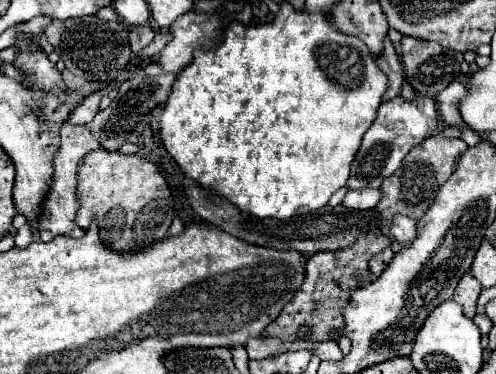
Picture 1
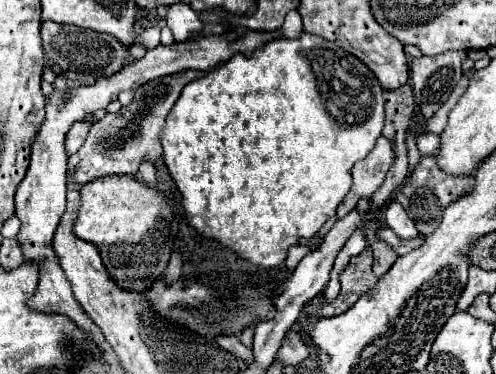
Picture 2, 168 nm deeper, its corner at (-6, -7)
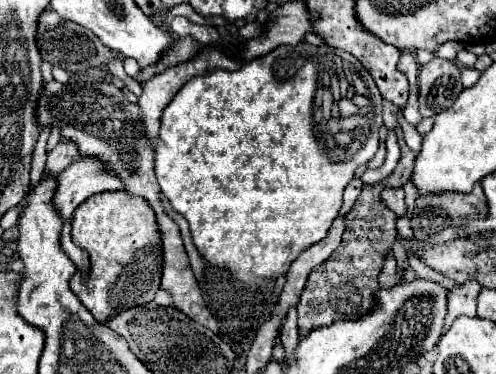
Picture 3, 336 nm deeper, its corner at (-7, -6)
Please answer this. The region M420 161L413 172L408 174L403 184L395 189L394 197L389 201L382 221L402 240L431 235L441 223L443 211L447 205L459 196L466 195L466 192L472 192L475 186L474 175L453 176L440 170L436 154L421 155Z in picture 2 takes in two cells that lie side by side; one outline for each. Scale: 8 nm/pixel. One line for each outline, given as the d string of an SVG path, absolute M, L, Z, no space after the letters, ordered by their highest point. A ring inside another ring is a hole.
M429 154L426 156L421 155L420 161L413 172L408 174L403 184L400 184L399 188L395 189L394 197L391 200L403 206L421 236L428 236L441 223L443 211L447 208L447 205L459 198L459 196L466 195L466 192L472 192L475 186L475 179L474 175L453 176L440 170L436 154L432 156Z
M389 201L384 214L383 224L392 230L398 238L412 240L412 238L421 236L413 220L411 220L405 209L403 209L403 206L400 206L395 201Z

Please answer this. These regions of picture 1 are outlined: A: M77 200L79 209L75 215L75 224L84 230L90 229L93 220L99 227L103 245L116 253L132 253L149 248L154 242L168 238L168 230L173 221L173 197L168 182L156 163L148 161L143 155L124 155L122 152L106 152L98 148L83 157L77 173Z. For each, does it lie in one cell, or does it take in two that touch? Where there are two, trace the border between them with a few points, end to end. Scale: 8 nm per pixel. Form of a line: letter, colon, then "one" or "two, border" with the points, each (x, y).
A: one

